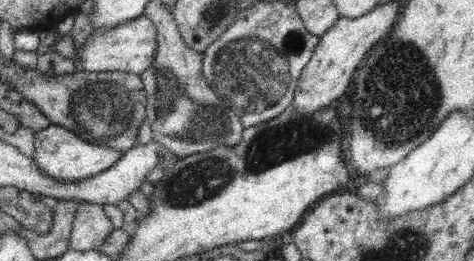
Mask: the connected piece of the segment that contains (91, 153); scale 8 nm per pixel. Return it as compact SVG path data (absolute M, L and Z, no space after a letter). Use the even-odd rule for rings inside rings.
M54 123L35 133L34 150L33 159L37 167L48 177L58 179L58 182L78 182L90 178L110 168L123 155L122 151L86 142L75 132Z

